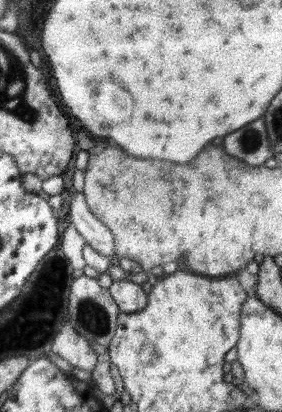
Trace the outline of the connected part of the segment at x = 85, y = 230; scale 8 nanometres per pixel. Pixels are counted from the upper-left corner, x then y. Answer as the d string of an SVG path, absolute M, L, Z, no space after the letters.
M75 192L70 204L71 224L99 254L108 260L115 256L115 239L112 232L89 210L83 192Z

